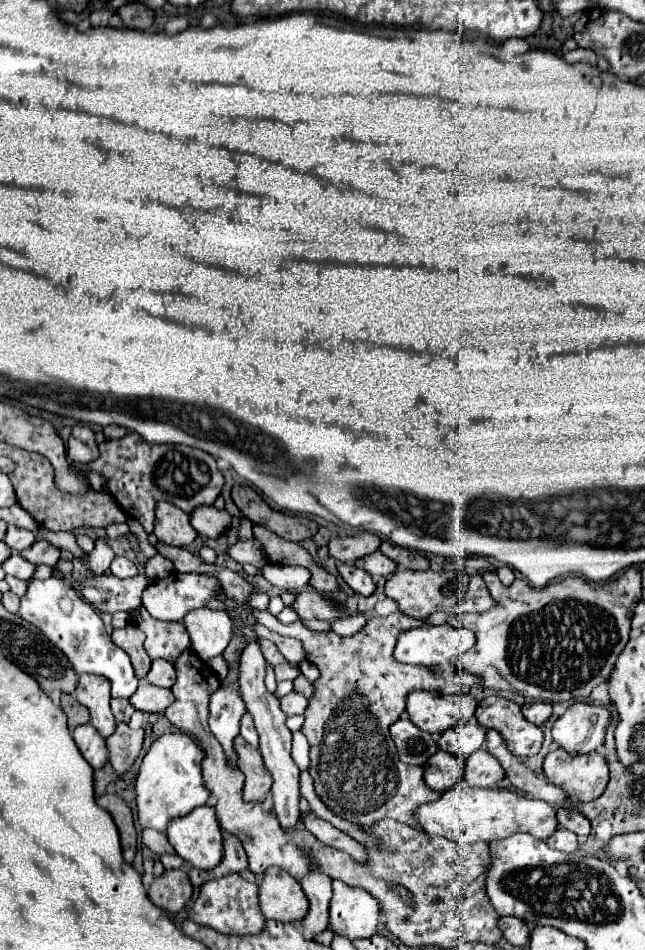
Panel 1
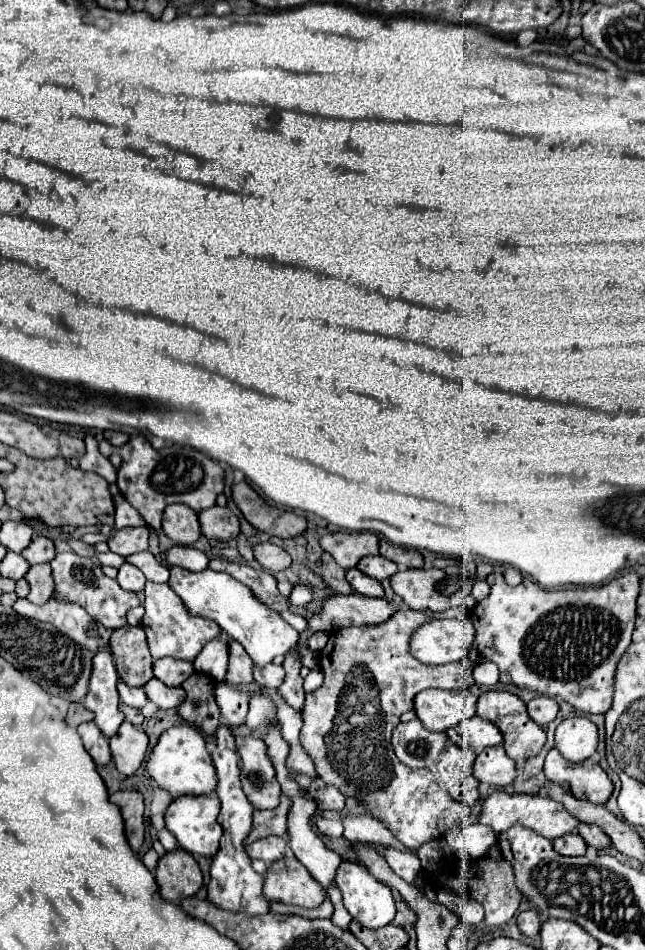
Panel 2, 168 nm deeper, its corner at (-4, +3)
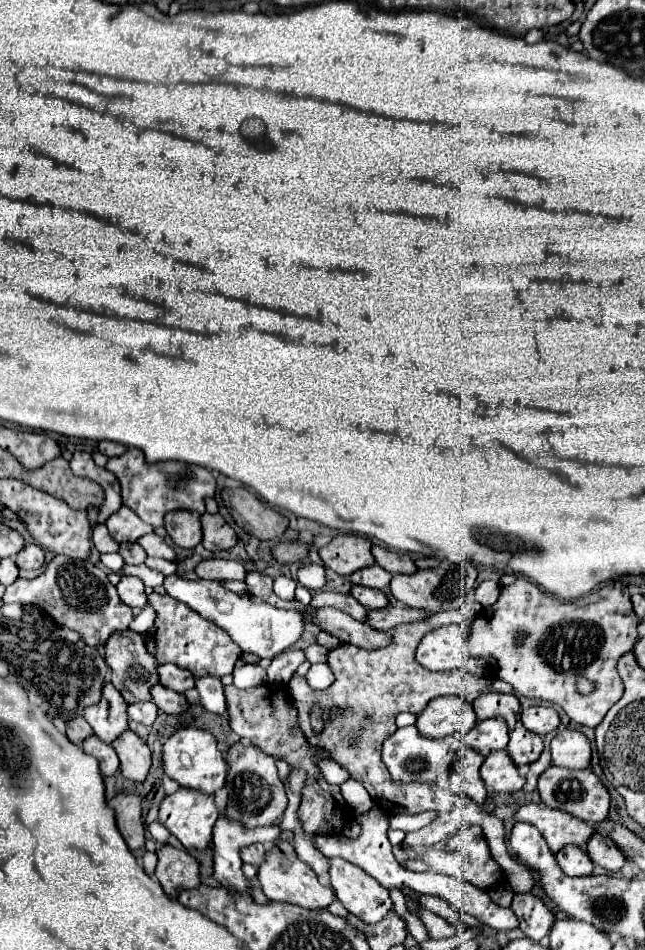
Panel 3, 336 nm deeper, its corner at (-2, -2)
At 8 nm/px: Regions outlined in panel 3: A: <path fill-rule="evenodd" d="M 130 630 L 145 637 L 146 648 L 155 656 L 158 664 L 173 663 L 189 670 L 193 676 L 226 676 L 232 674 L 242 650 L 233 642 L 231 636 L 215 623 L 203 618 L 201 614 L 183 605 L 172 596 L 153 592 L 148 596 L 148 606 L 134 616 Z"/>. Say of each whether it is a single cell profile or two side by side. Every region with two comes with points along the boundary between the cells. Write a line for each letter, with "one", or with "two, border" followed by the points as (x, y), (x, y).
A: two, border (148, 605), (154, 610), (155, 617), (152, 626), (143, 634)

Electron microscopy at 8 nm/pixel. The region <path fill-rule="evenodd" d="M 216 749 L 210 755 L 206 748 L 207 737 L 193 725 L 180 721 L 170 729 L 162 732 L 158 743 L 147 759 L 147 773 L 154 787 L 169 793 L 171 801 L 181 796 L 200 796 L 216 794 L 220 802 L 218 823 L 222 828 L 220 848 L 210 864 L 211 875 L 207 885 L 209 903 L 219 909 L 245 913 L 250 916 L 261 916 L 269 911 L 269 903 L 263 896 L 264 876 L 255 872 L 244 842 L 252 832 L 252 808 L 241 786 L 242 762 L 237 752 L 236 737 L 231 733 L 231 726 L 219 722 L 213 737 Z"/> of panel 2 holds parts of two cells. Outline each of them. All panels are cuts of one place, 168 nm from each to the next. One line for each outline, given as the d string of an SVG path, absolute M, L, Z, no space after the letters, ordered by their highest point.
M180 721L179 725L173 724L170 729L162 732L146 762L146 771L154 787L169 793L171 801L181 796L214 794L218 779L212 755L206 748L207 740L202 732L184 721Z
M221 721L213 739L217 748L212 755L212 761L218 779L214 794L220 802L218 823L221 825L223 833L218 853L210 864L211 881L206 887L206 900L225 911L245 913L250 916L265 915L270 913L270 906L266 897L263 896L264 876L253 870L252 862L244 846L246 837L249 832L252 832L254 808L243 793L241 786L242 762L241 756L237 752L236 737L231 733L231 726Z

